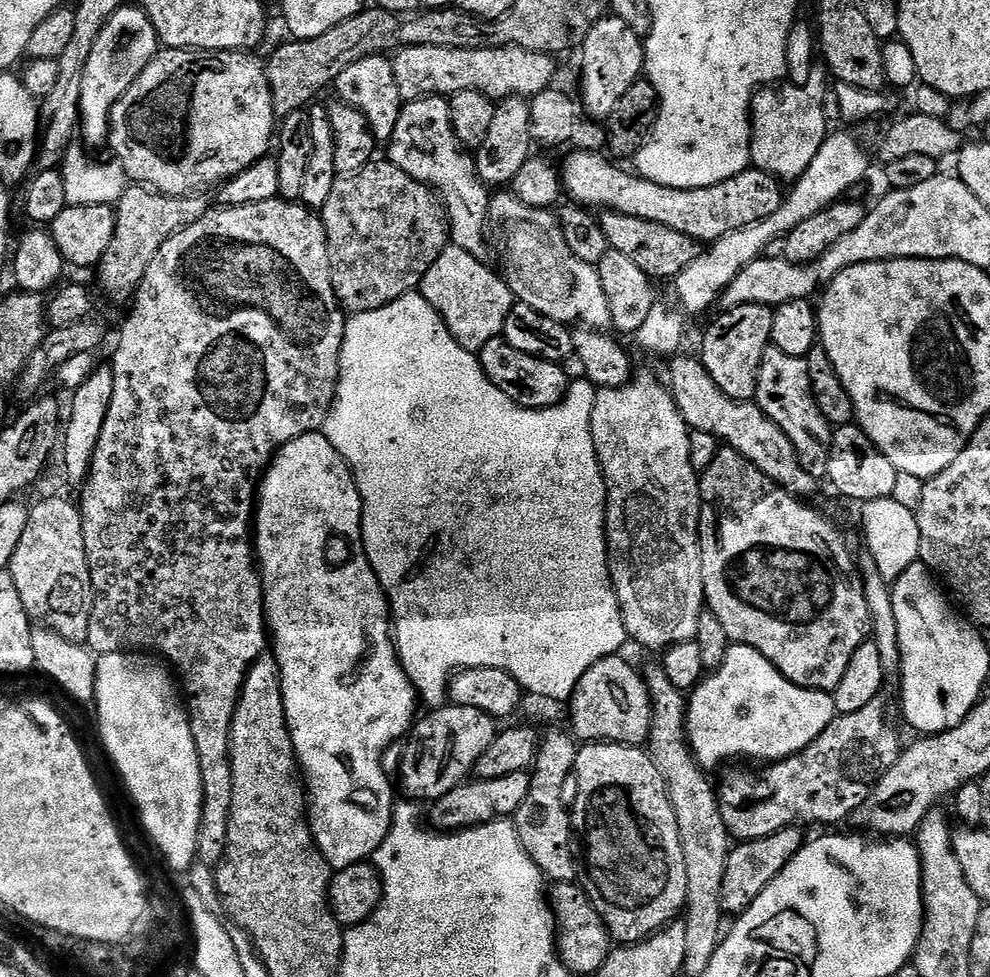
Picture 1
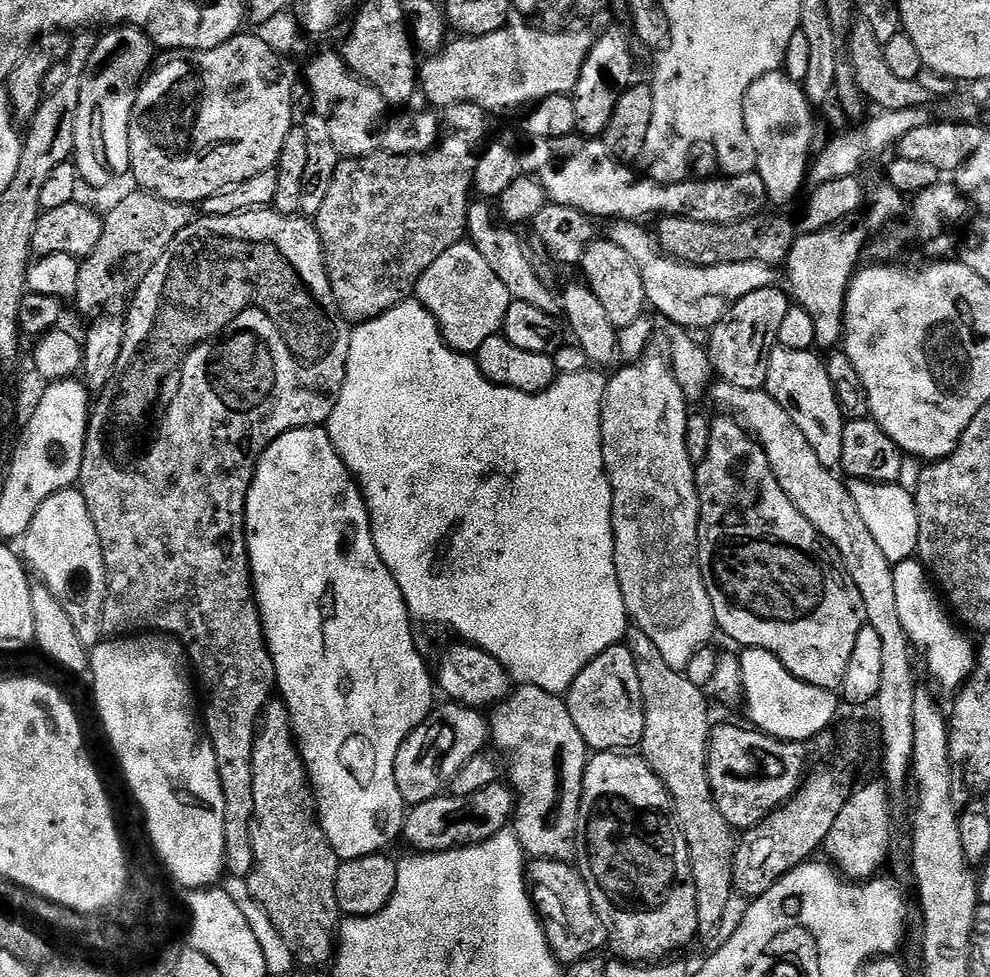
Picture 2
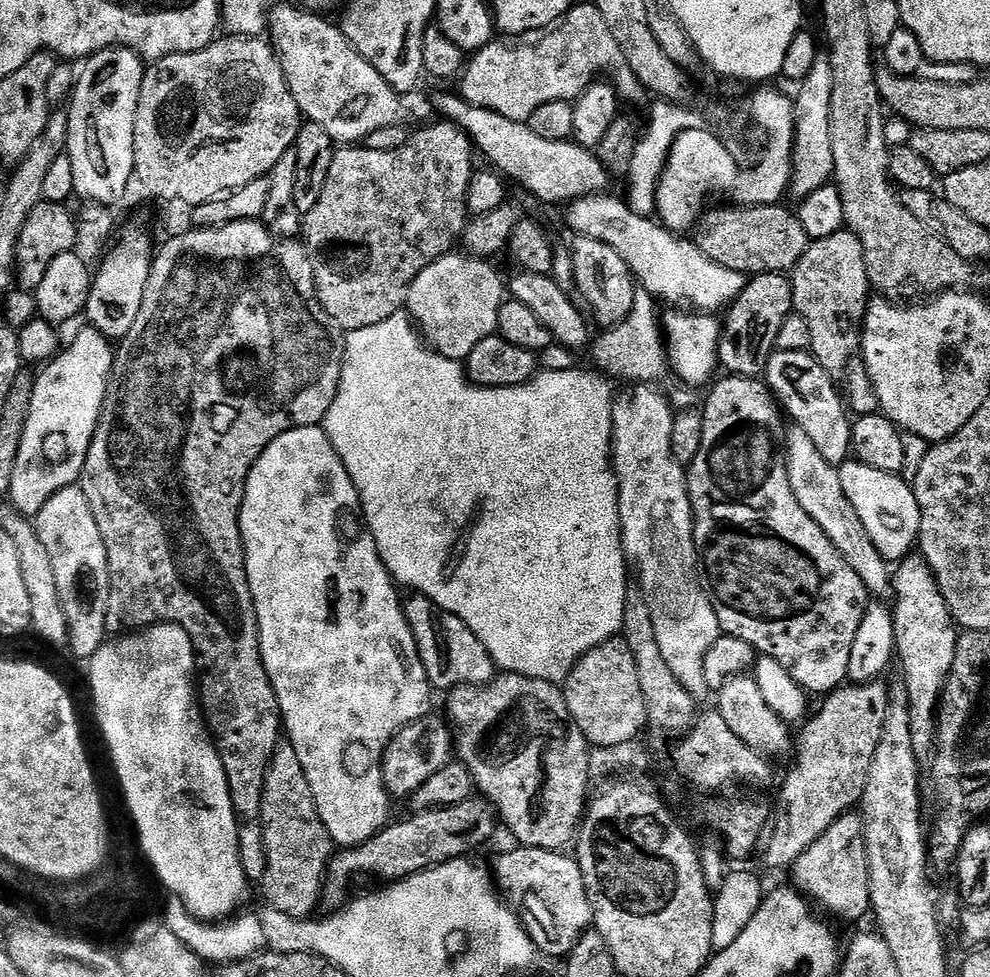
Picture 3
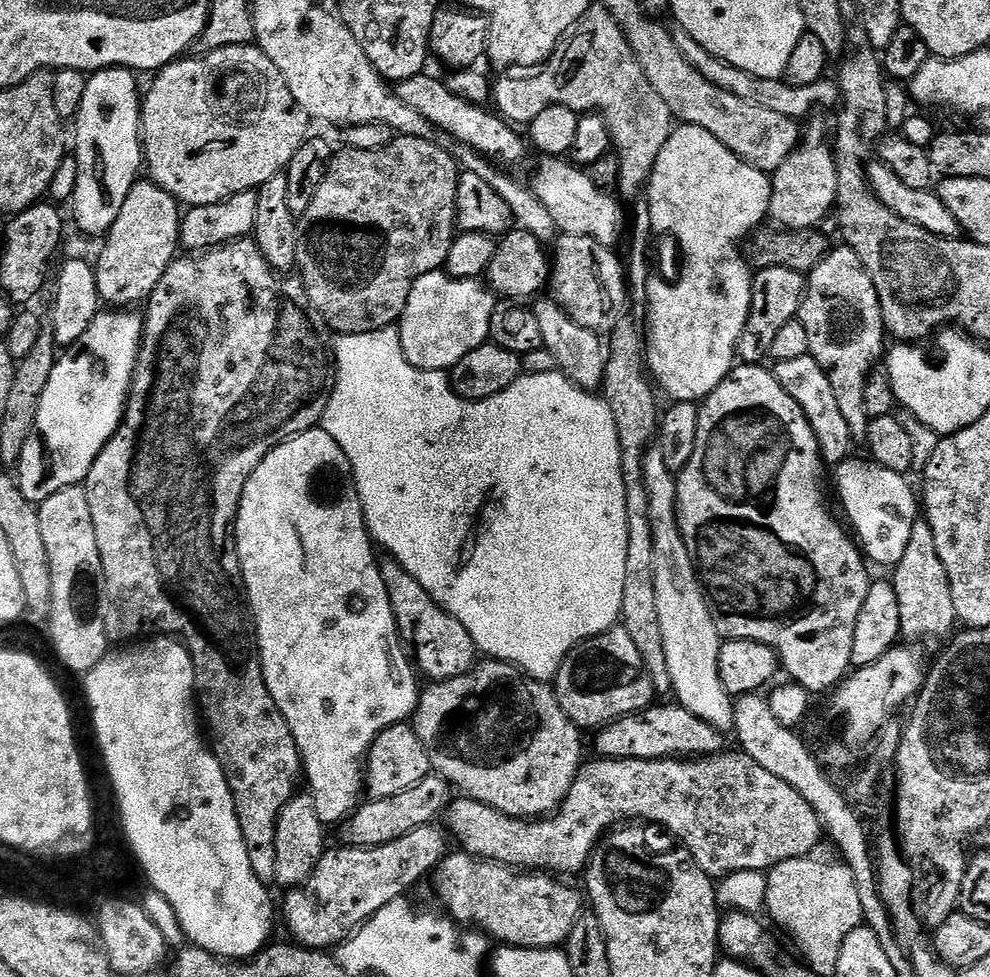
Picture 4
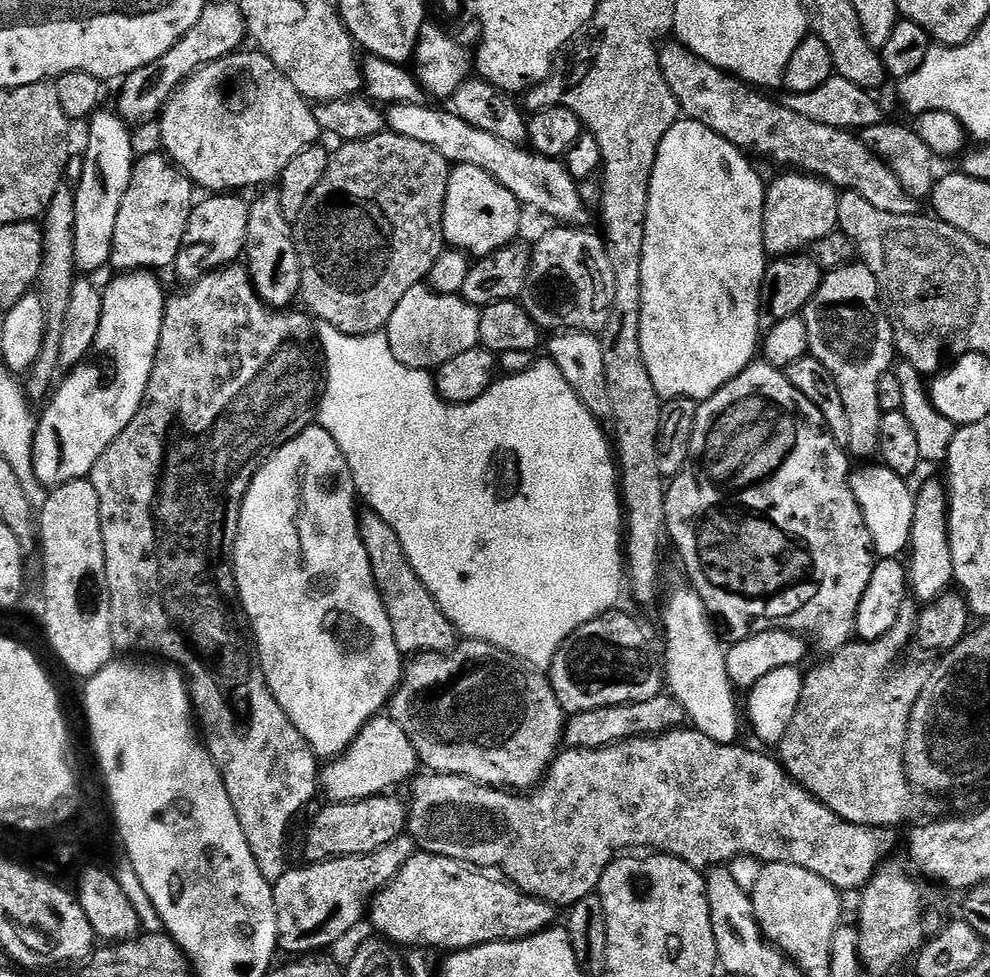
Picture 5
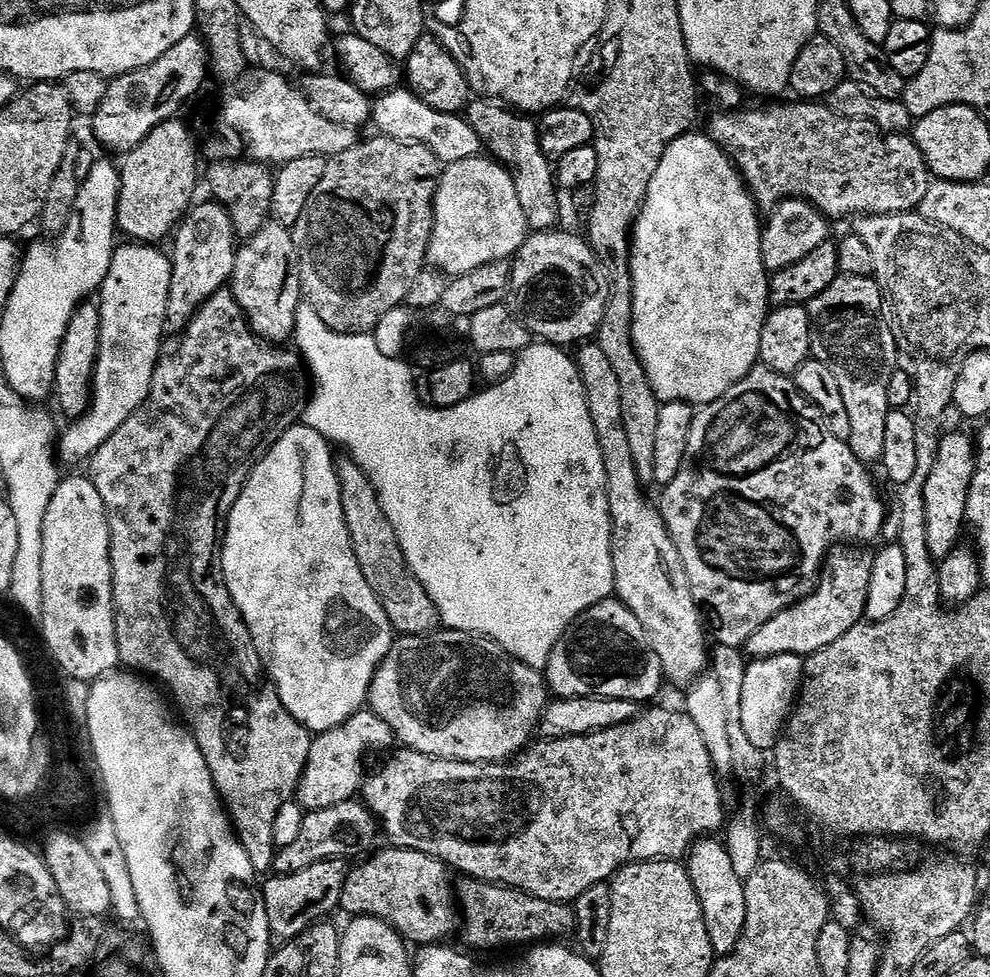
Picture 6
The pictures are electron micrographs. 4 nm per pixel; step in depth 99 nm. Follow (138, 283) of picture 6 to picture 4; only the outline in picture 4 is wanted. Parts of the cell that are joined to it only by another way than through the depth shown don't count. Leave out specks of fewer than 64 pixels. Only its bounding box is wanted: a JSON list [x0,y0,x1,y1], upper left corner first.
[18,310,144,506]

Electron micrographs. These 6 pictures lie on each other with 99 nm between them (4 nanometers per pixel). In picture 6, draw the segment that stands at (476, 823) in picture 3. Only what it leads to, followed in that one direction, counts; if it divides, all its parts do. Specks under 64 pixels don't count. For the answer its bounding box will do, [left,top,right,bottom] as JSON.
[262,860,349,942]

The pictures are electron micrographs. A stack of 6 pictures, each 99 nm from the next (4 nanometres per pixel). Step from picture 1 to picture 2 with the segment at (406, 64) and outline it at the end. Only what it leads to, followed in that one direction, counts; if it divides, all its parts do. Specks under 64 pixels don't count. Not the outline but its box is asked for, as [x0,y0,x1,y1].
[418,23,593,114]

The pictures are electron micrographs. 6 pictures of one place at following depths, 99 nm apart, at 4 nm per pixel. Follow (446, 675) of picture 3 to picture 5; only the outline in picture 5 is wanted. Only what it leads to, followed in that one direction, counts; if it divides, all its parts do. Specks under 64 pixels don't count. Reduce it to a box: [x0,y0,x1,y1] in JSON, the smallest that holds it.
[358,510,456,658]

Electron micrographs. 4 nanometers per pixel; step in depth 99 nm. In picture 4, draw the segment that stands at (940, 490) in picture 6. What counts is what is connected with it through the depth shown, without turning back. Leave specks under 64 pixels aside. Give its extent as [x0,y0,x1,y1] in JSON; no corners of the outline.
[890,519,957,641]

